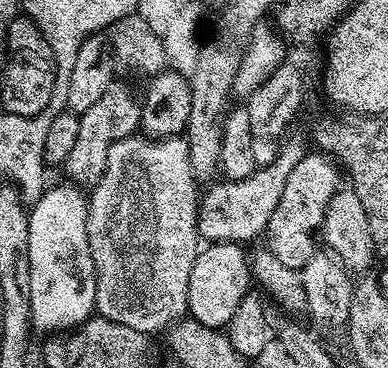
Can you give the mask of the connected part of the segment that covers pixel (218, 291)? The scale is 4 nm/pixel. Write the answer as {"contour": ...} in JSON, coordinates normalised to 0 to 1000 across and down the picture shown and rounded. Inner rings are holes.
{"contour":[[[546,658],[526,666],[508,707],[497,707],[497,739],[487,739],[482,853],[531,886],[582,889],[601,848],[611,848],[611,826],[631,815],[649,777],[642,690],[619,660]]]}

